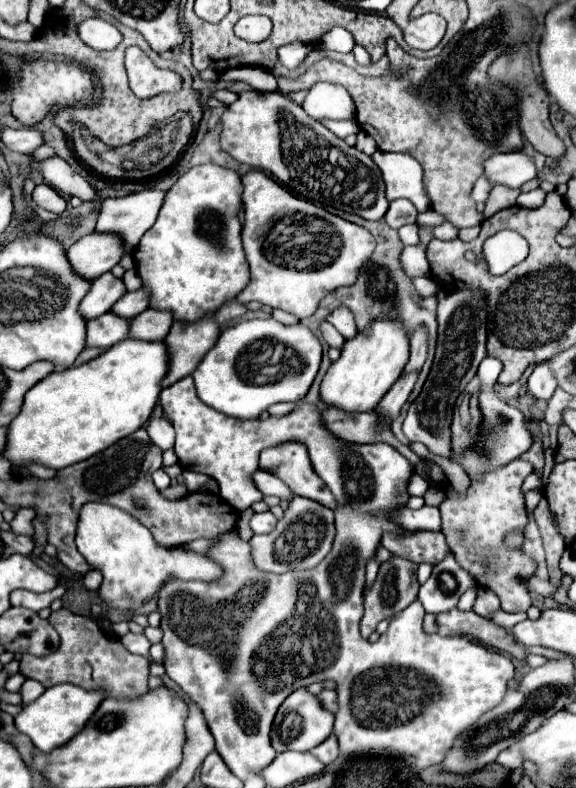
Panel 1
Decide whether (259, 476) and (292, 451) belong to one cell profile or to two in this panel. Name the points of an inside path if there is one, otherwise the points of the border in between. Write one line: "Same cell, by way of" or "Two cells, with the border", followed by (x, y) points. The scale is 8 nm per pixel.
Two cells, with the border (259, 469), (277, 476), (292, 490), (293, 495)

